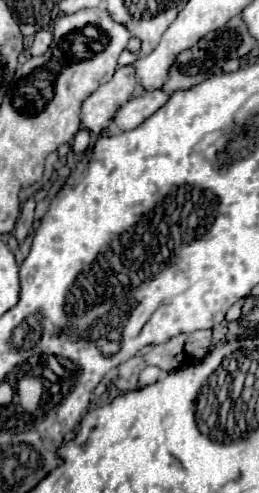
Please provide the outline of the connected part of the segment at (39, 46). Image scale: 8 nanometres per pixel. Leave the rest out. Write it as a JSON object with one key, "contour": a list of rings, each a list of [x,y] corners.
{"contour":[[[42,29],[34,35],[34,43],[30,45],[30,53],[32,55],[42,55],[52,43],[52,33],[48,29]]]}

